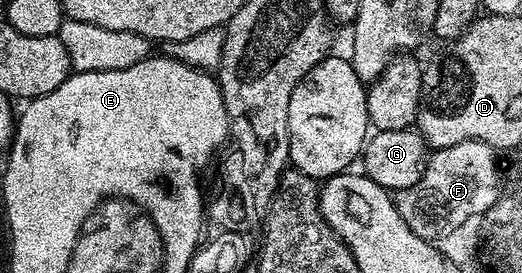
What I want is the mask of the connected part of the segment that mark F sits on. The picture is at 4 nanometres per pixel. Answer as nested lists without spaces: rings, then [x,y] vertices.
[[[481,140],[470,142],[458,142],[458,146],[435,149],[427,157],[424,167],[424,176],[408,189],[402,189],[395,193],[396,209],[402,214],[402,222],[418,234],[418,238],[435,242],[440,238],[446,238],[451,231],[459,231],[467,220],[480,218],[483,212],[494,209],[501,203],[502,183],[500,184],[500,164],[496,161],[497,149],[492,148]]]

